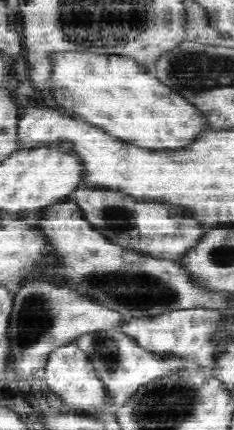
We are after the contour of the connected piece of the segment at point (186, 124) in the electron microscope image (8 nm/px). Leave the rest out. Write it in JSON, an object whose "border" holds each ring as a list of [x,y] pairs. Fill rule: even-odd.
{"border":[[[60,53],[55,57],[55,74],[52,75],[52,84],[51,84],[51,95],[54,96],[54,99],[58,103],[58,107],[62,107],[66,110],[66,113],[78,113],[84,121],[88,121],[88,123],[92,123],[92,125],[98,125],[98,127],[102,127],[102,129],[106,129],[110,135],[114,135],[114,137],[120,137],[120,139],[124,139],[124,141],[134,141],[132,145],[138,145],[138,147],[146,147],[146,149],[154,149],[154,151],[164,151],[164,149],[168,149],[168,151],[178,151],[178,149],[186,149],[186,147],[190,147],[190,145],[194,145],[208,129],[210,129],[210,123],[208,123],[208,117],[194,105],[194,103],[190,103],[186,97],[182,97],[182,93],[176,93],[172,87],[168,87],[168,85],[164,85],[165,82],[160,80],[159,77],[154,77],[154,75],[150,75],[151,71],[148,73],[144,73],[147,71],[140,67],[138,69],[138,63],[134,61],[134,59],[130,59],[130,57],[98,57],[98,55],[94,55],[94,53]]]}

